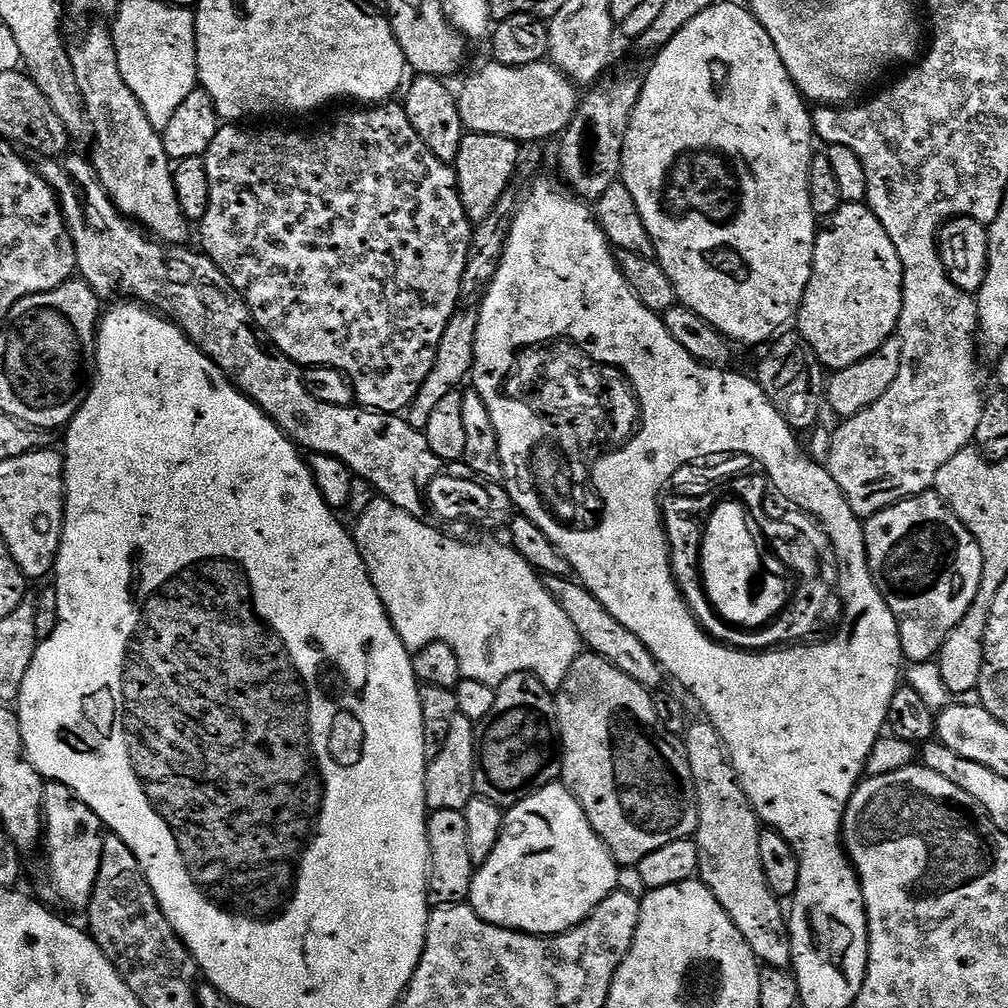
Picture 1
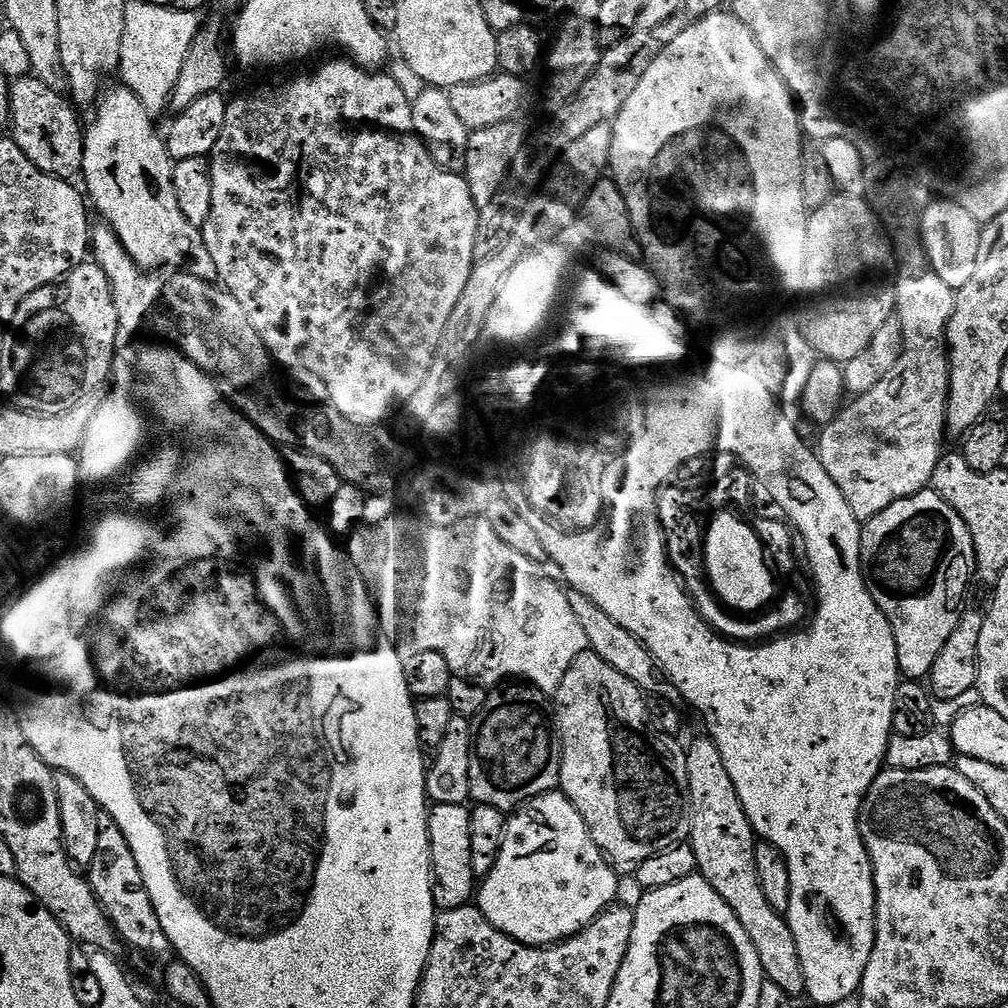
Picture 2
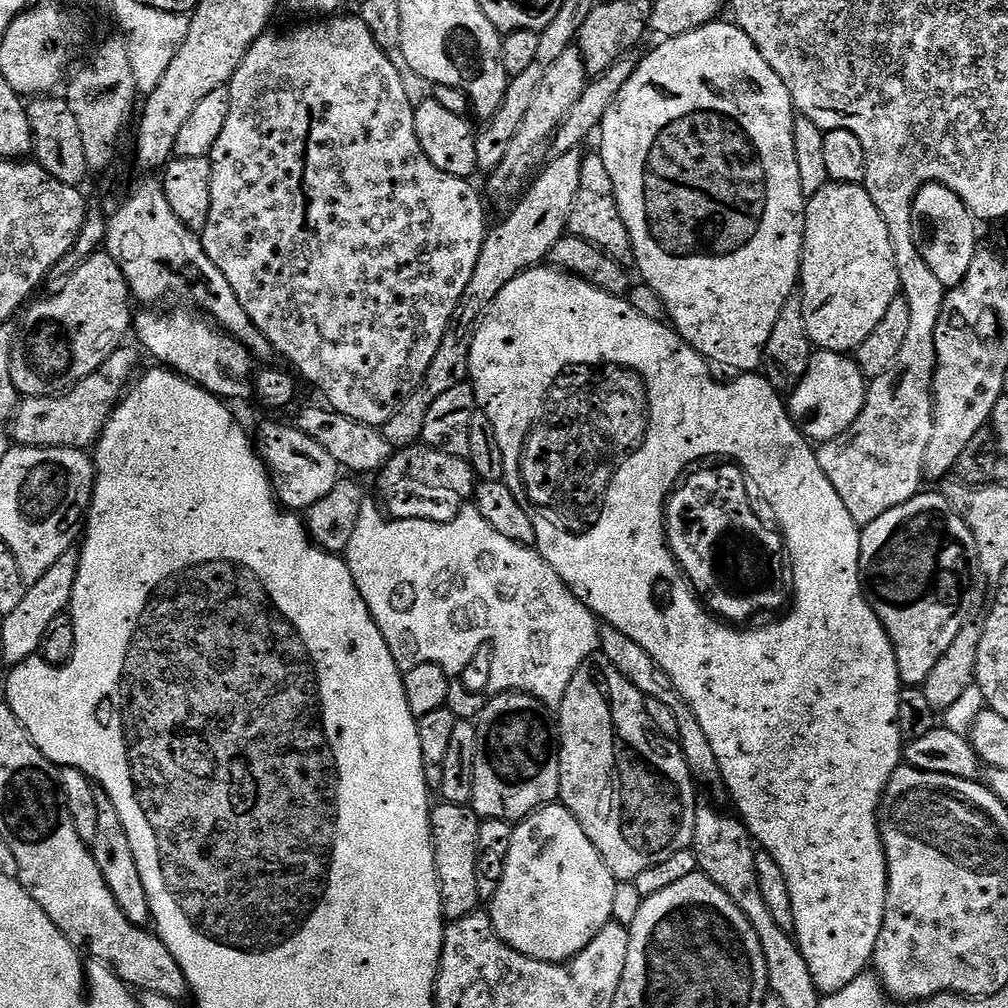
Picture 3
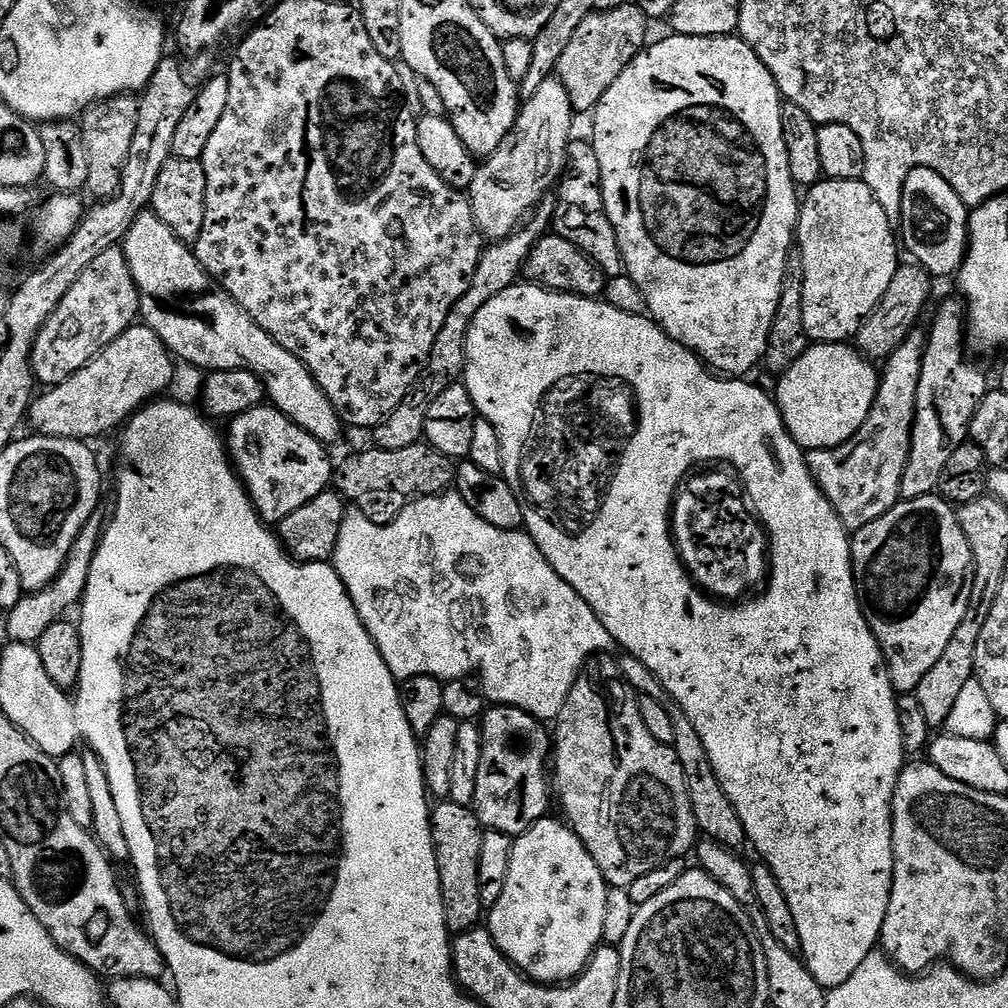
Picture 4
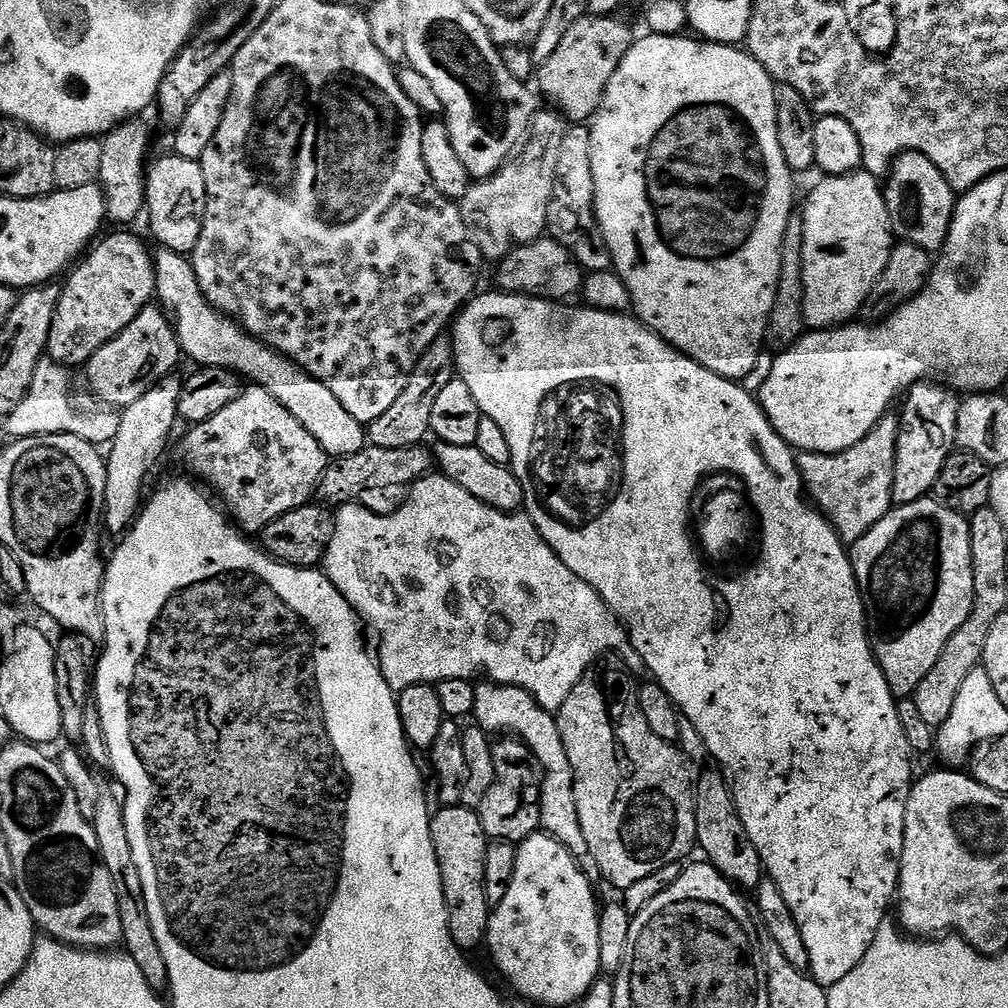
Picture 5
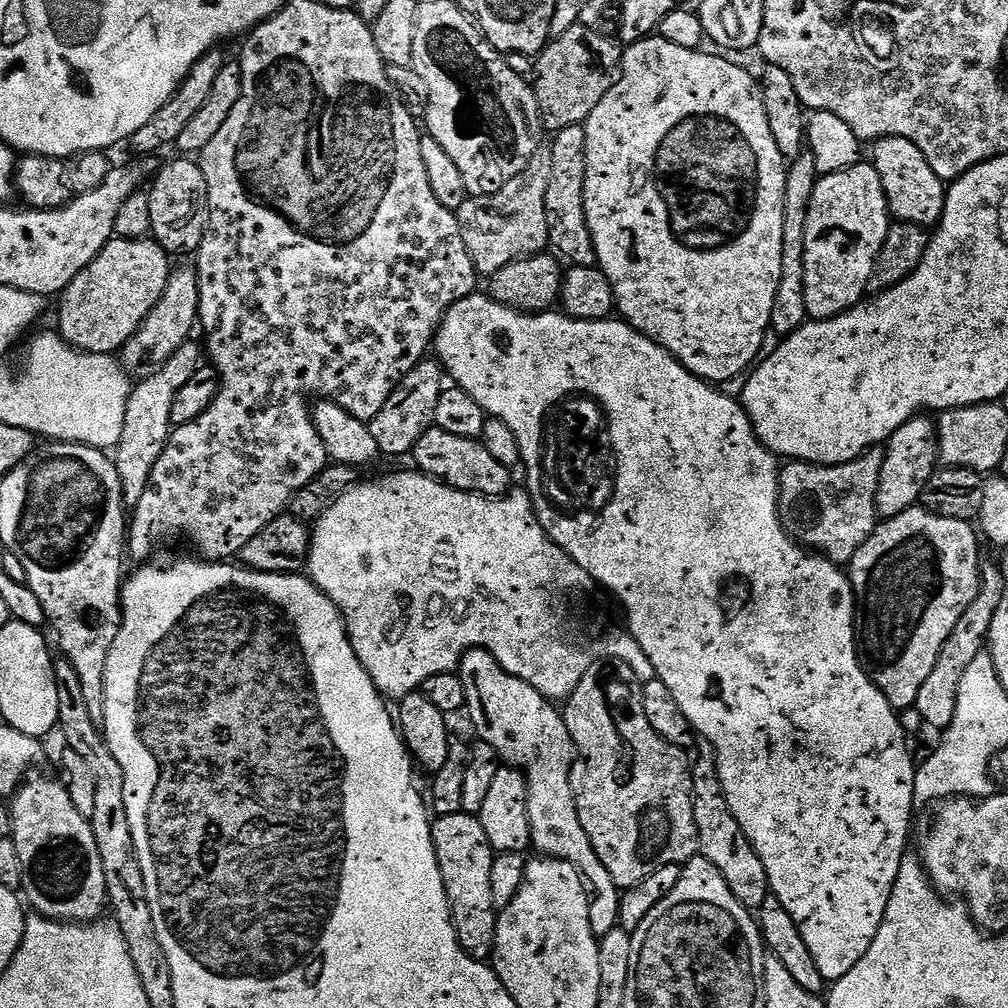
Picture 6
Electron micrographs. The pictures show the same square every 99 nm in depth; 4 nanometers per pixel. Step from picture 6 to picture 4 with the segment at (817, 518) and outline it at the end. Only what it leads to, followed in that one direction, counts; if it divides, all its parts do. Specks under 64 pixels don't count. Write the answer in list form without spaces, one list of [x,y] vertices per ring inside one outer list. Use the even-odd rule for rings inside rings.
[[[910,338],[902,346],[898,346],[898,350],[894,350],[894,354],[889,356],[886,361],[886,367],[883,369],[882,375],[878,380],[878,387],[876,389],[876,404],[870,410],[870,414],[866,418],[866,422],[860,427],[860,432],[856,436],[850,437],[846,443],[837,448],[813,448],[807,453],[808,468],[812,472],[812,476],[816,479],[816,484],[823,490],[824,497],[832,503],[834,510],[840,516],[840,520],[843,522],[844,527],[849,530],[855,530],[857,528],[864,528],[870,522],[874,522],[878,518],[882,518],[882,514],[886,514],[889,510],[899,504],[902,497],[900,495],[900,483],[902,482],[902,474],[904,468],[908,464],[908,455],[912,449],[912,424],[916,421],[916,399],[918,398],[918,382],[920,381],[920,371],[922,370],[922,359],[924,356],[924,349],[921,341],[916,341],[916,338]]]

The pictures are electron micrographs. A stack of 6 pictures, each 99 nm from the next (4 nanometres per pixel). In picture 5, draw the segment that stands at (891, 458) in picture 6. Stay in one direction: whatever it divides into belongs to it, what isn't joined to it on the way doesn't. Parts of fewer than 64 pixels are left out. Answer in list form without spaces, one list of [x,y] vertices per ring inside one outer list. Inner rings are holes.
[[[921,382],[913,384],[903,401],[904,413],[899,413],[900,432],[896,435],[896,469],[894,470],[894,486],[892,487],[892,503],[899,506],[918,502],[931,493],[938,482],[938,474],[942,474],[942,466],[946,466],[949,456],[957,447],[956,423],[961,397],[939,382]]]

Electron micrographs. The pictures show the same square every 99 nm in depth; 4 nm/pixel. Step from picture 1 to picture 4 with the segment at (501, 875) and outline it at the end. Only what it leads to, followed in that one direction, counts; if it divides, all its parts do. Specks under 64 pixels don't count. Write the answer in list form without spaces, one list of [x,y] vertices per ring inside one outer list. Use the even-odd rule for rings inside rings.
[[[552,819],[539,820],[513,839],[506,890],[487,913],[486,927],[500,953],[528,979],[537,984],[564,986],[584,971],[593,952],[601,947],[610,885],[571,827],[563,819]]]

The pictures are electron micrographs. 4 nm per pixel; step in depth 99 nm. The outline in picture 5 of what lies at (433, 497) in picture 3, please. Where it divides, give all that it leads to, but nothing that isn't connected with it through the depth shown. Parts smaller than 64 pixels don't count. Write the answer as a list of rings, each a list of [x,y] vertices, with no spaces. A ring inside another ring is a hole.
[[[415,444],[402,450],[386,450],[366,446],[353,456],[341,456],[329,463],[322,474],[318,489],[318,500],[324,506],[343,506],[359,501],[367,492],[380,492],[383,488],[407,489],[429,475],[434,468],[434,456],[427,447]]]

